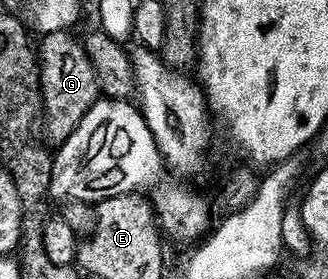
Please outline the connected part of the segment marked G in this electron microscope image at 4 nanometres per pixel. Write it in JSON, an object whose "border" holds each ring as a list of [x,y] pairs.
{"border":[[[62,30],[52,34],[44,34],[37,42],[39,64],[40,96],[43,100],[41,115],[41,134],[55,148],[63,145],[67,137],[74,132],[77,124],[89,112],[94,102],[99,101],[99,81],[97,72],[93,72],[93,64],[85,52],[82,41],[74,38],[74,33]]]}

